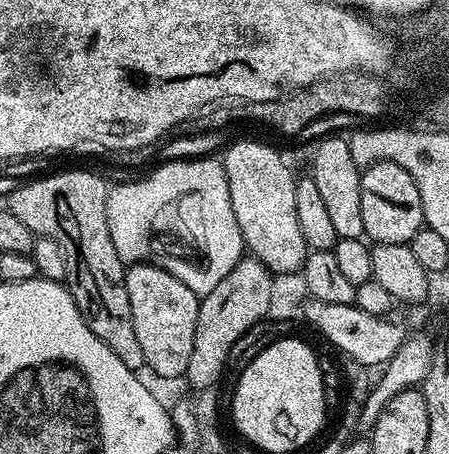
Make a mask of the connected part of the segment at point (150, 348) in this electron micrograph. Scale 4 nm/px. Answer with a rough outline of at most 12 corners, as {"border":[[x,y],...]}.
{"border":[[163,265],[124,272],[144,367],[187,376],[200,299]]}

